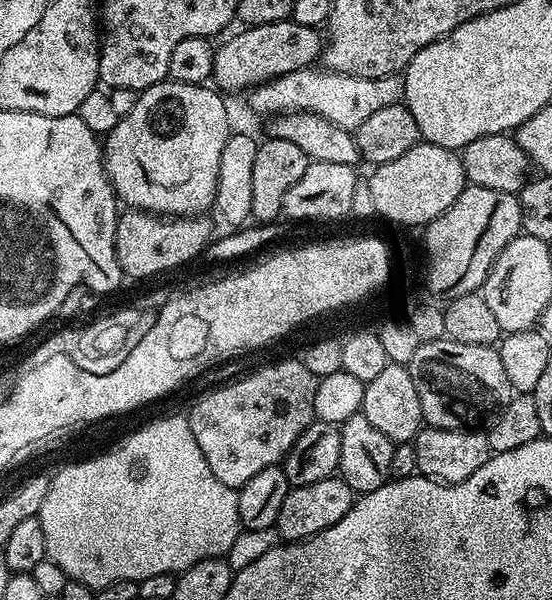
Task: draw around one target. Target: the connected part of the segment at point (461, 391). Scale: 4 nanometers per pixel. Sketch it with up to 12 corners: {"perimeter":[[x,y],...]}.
{"perimeter":[[443,337],[408,366],[422,418],[485,428],[516,394],[494,345]]}

